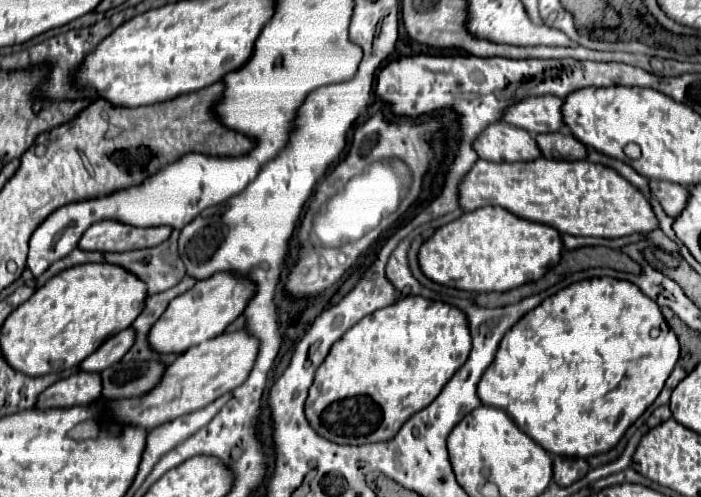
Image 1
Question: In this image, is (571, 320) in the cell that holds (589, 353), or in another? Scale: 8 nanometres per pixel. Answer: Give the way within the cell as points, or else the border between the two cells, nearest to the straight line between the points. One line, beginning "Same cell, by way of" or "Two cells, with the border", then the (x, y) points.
Same cell, by way of (580, 336)

